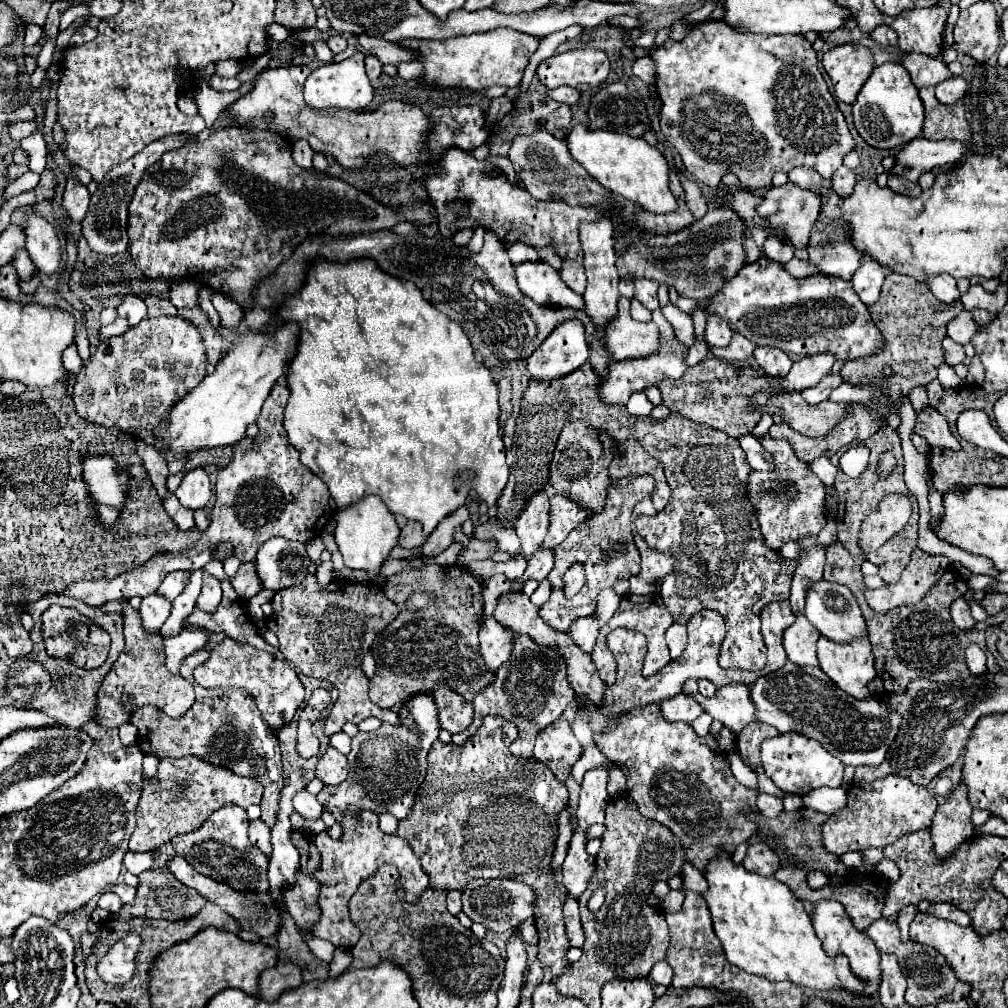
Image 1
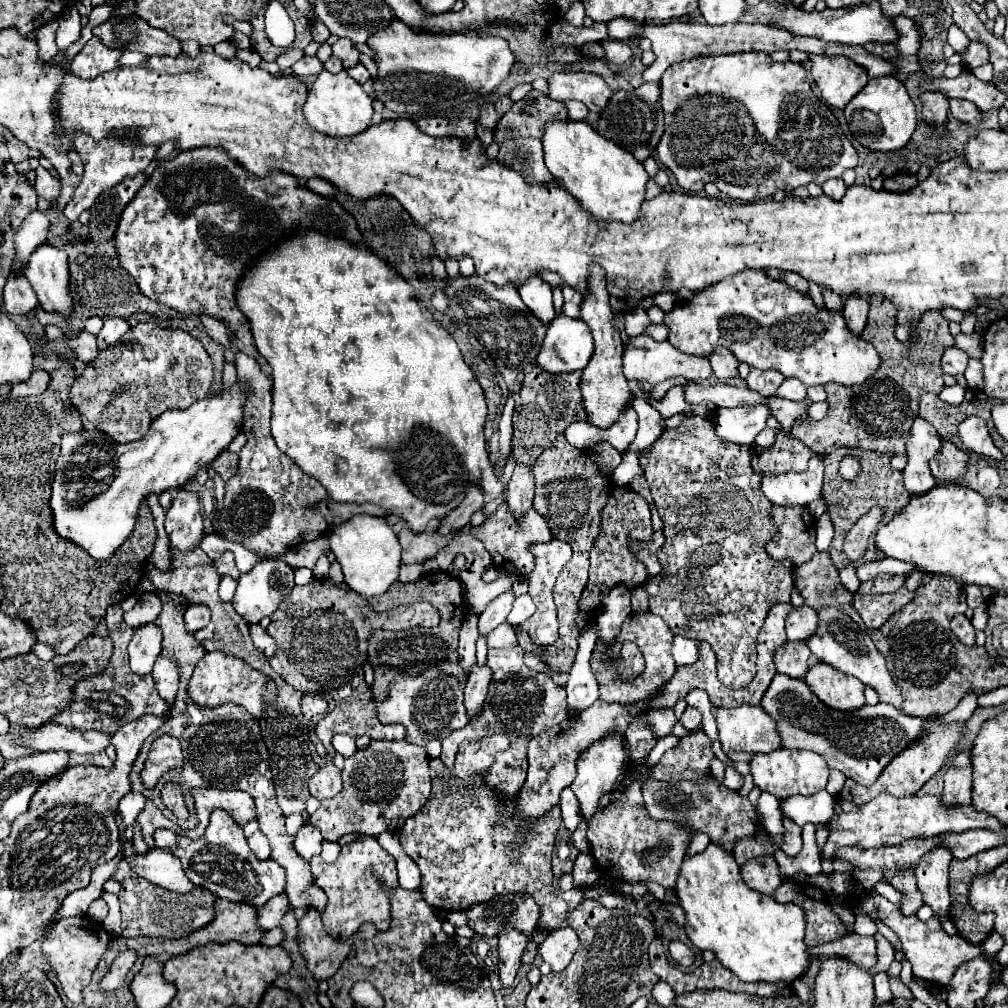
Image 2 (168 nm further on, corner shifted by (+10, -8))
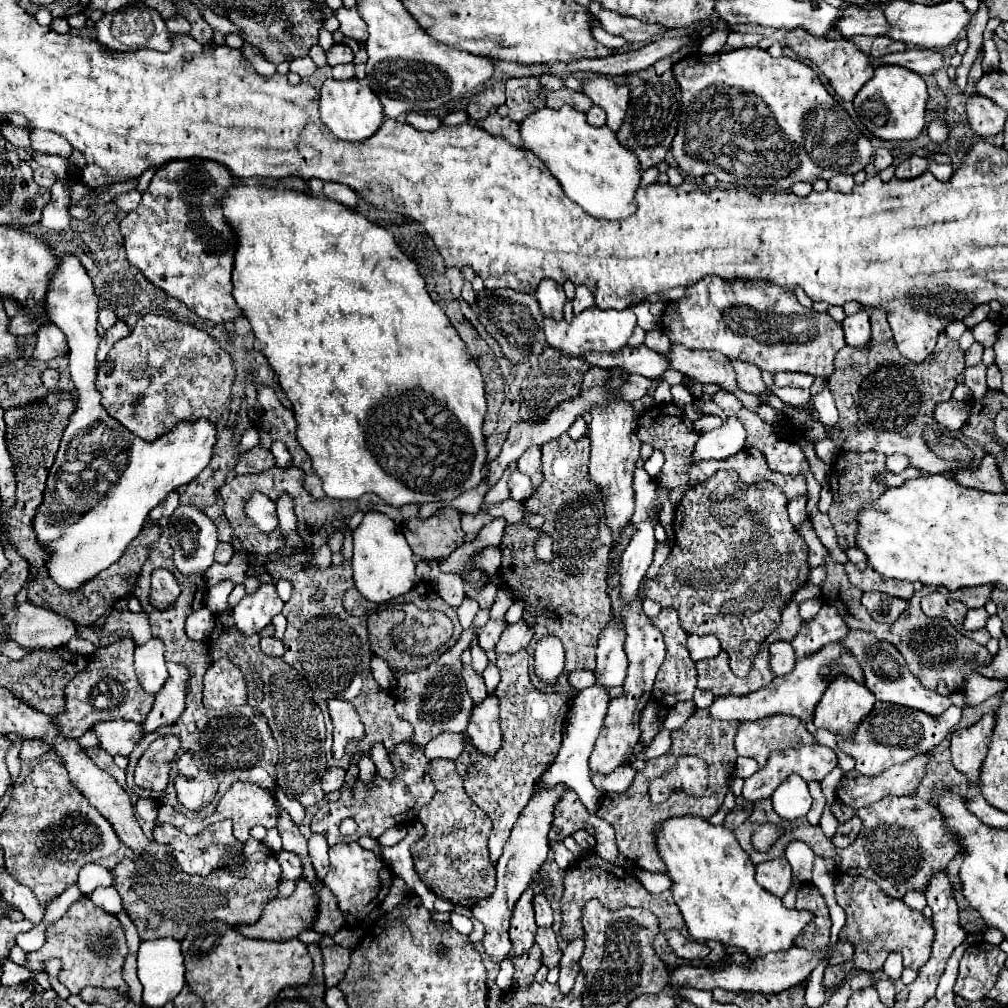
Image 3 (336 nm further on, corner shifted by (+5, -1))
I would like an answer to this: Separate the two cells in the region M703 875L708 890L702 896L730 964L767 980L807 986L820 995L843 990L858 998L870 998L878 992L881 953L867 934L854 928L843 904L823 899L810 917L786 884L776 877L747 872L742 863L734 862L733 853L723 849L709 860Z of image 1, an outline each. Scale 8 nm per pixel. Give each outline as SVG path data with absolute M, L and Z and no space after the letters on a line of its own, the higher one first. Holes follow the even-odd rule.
M723 849L709 860L703 875L708 890L702 896L730 964L767 980L807 986L820 995L843 990L861 997L865 984L853 975L846 956L830 957L824 952L804 904L786 884L776 877L747 872L742 863L734 862L733 853Z
M823 899L813 909L813 914L811 914L813 928L816 936L820 939L820 943L822 943L824 952L829 954L830 957L846 956L853 975L856 975L865 984L861 997L870 998L870 996L874 996L879 989L882 969L881 953L873 940L863 931L854 928L850 917L846 914L844 906L840 902Z

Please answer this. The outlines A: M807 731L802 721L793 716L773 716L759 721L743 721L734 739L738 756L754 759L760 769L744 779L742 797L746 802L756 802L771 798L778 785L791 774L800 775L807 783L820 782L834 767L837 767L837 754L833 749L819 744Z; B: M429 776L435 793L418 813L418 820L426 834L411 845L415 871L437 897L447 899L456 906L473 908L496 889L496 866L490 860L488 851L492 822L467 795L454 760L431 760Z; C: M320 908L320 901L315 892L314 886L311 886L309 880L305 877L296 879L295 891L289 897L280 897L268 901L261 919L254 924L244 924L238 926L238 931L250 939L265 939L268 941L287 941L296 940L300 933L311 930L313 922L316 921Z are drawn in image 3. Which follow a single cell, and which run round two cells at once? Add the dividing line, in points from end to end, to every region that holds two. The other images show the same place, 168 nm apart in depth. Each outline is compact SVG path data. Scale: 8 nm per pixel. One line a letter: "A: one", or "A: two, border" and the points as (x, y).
A: two, border (817, 742), (774, 751), (768, 757), (764, 766), (760, 768)
B: one
C: one

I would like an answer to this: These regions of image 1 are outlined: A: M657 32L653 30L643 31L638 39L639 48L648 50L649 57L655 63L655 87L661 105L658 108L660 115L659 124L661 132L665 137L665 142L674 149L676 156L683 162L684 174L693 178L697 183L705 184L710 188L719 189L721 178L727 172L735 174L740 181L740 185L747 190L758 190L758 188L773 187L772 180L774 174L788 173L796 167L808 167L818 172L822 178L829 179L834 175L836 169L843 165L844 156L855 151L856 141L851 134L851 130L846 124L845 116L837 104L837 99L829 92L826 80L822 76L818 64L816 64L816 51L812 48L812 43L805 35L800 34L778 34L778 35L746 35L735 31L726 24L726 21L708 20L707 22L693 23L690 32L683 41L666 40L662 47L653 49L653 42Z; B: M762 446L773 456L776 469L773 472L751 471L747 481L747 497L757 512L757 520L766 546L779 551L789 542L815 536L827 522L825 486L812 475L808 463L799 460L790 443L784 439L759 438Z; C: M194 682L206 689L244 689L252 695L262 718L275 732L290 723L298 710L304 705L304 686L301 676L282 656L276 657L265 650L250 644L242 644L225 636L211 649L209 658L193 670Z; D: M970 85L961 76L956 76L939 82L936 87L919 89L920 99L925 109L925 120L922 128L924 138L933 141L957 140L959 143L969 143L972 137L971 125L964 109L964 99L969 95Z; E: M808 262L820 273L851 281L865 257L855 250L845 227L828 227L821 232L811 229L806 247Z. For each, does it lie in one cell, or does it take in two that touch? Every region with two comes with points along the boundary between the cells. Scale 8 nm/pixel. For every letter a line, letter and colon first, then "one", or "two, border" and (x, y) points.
A: one
B: one
C: one
D: two, border (935, 87), (935, 97), (943, 103), (954, 103), (960, 98), (963, 100)
E: one

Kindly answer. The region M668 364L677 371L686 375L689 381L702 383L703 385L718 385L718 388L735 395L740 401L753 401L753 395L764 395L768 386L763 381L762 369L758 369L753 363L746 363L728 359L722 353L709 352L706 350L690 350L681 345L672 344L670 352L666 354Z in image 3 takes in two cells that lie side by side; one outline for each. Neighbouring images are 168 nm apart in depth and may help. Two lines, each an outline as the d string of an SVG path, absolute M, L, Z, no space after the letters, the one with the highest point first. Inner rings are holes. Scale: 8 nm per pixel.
M672 344L666 359L674 371L686 375L689 381L703 385L718 385L718 388L732 393L740 401L745 401L745 405L747 401L755 399L753 394L745 393L740 388L732 359L728 359L722 353L690 350Z
M732 360L733 369L736 370L736 377L740 388L745 393L753 395L764 395L768 386L763 381L762 369L758 369L753 363Z

